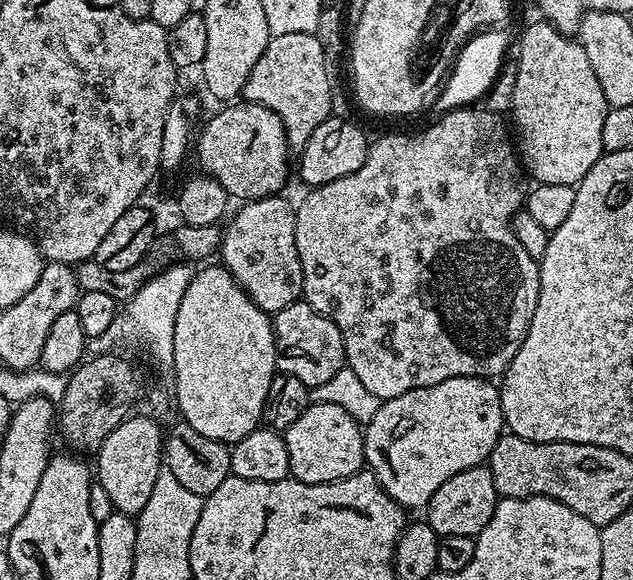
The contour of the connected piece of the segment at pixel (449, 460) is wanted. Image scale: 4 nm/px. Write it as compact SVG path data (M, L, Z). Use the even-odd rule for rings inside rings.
M485 377L445 379L445 383L417 387L413 391L405 391L405 395L397 395L382 402L377 415L373 415L373 419L363 429L363 455L366 468L374 473L383 490L398 505L423 507L433 491L445 483L445 479L453 479L453 475L471 469L474 465L483 465L504 433L499 385L494 380Z

